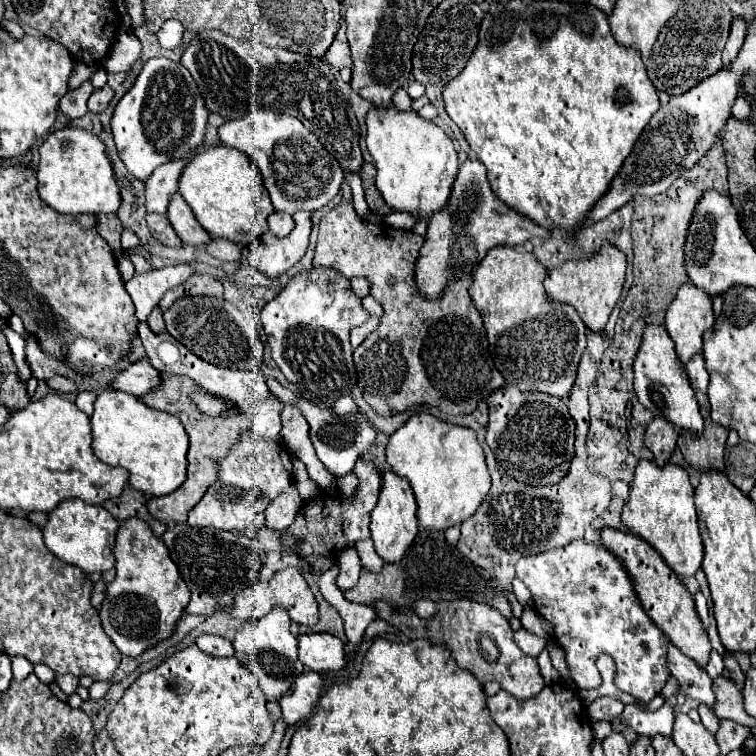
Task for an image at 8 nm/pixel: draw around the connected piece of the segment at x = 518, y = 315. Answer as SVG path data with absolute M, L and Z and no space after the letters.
M498 245L476 267L470 297L484 319L494 365L506 383L514 383L520 391L544 391L564 399L586 349L586 325L572 305L556 303L546 295L542 285L546 275L534 253Z

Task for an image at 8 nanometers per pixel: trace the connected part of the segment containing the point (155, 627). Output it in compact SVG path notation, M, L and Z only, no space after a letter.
M126 519L120 525L120 529L116 531L114 557L116 557L116 577L112 583L106 585L108 603L102 603L98 615L102 621L104 633L112 639L112 643L120 649L120 653L128 657L138 657L140 653L168 639L174 633L176 623L190 601L190 589L186 587L184 579L178 573L178 567L170 559L166 545L160 539L156 539L150 527L140 519Z

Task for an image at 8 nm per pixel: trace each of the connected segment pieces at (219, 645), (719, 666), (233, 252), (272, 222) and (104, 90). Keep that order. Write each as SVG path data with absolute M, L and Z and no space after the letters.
M200 635L196 639L196 645L208 653L208 655L214 655L214 657L232 657L234 655L234 649L232 649L232 643L224 637L218 637L218 635Z
M712 651L710 661L708 661L708 667L704 667L704 671L706 671L712 679L716 679L716 677L722 675L722 671L724 671L724 663L722 663L722 657L720 657L716 651Z
M214 239L212 243L206 245L208 253L220 261L240 261L242 249L234 241L224 241L224 239Z
M272 213L268 217L268 227L270 233L274 233L276 237L284 237L294 229L294 219L288 213Z
M108 85L96 89L96 91L90 95L90 99L88 99L88 111L92 111L92 113L102 113L102 111L108 107L108 103L112 101L112 97L114 97L114 91L112 91Z

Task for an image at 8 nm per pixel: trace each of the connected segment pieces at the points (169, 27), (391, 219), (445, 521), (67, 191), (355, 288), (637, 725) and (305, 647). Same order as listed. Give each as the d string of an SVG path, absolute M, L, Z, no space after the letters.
M170 19L160 27L156 37L158 37L158 43L162 49L174 49L174 47L182 45L182 33L184 33L182 23L176 19Z
M394 211L390 215L384 217L384 221L392 227L398 227L398 229L412 229L412 225L416 223L416 217L412 217L410 213L400 213L400 211Z
M424 411L390 435L386 457L390 469L408 479L418 503L418 521L426 529L460 525L476 513L490 489L490 473L474 429L446 423Z
M64 127L50 133L40 145L38 193L58 213L116 213L120 189L106 145L94 133L80 127Z
M352 277L350 289L356 297L366 297L368 295L368 281L364 281L364 277Z
M630 703L624 707L622 719L626 719L630 727L640 735L654 737L660 733L668 737L674 725L674 707L670 703L664 703L660 709L648 711L640 703Z
M330 633L298 635L298 657L312 671L340 671L346 667L344 641Z

